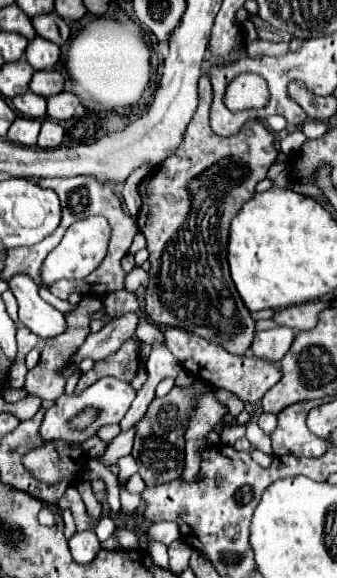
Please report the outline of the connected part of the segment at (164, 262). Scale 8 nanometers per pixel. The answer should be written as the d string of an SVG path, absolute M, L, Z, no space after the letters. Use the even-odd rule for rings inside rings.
M199 83L199 107L191 123L187 125L183 145L161 165L157 165L147 179L141 183L141 205L137 215L137 227L147 239L149 249L149 287L147 287L147 307L145 313L157 325L169 325L187 329L211 343L225 347L231 353L245 353L255 335L255 319L247 311L243 299L239 297L227 265L227 235L229 223L241 209L241 205L255 195L255 185L267 177L269 167L277 157L275 137L259 121L247 121L247 125L229 139L215 135L209 129L209 105L211 105L211 83Z

